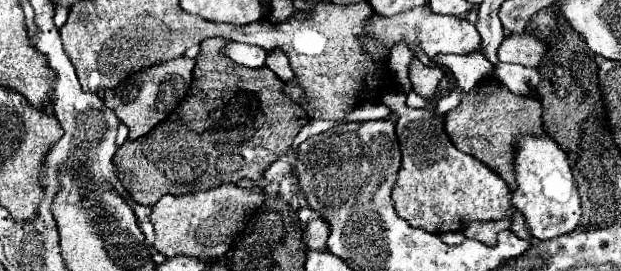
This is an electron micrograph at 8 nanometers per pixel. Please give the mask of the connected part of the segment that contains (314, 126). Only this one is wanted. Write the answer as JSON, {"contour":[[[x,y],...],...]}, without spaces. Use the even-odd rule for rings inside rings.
{"contour":[[[310,120],[301,130],[300,133],[294,139],[292,144],[292,150],[297,150],[299,145],[303,143],[306,139],[313,136],[314,134],[322,133],[338,125],[339,122],[330,121],[330,120]]]}

